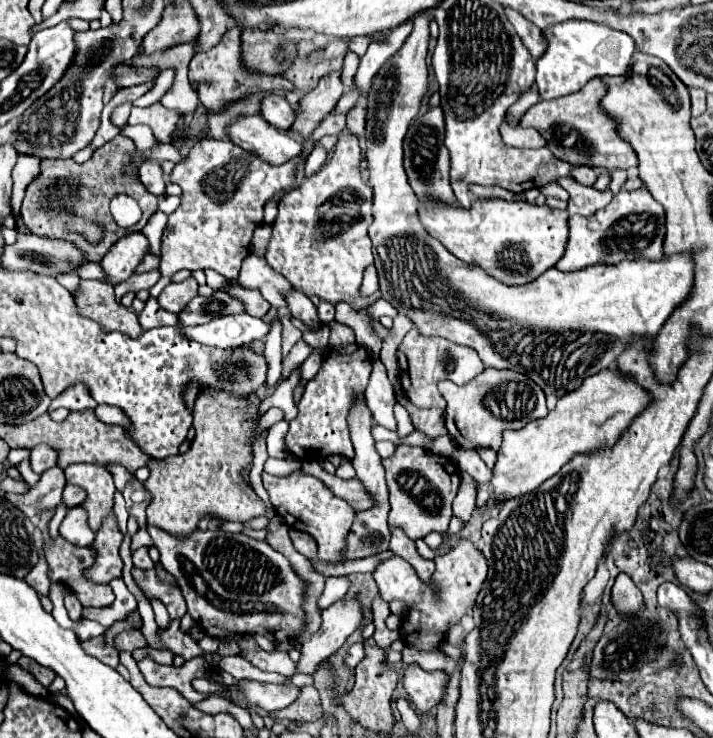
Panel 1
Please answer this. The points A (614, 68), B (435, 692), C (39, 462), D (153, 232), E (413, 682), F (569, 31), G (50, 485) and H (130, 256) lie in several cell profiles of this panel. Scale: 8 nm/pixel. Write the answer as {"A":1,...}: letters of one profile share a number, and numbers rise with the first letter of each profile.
{"A":1,"B":2,"C":3,"D":4,"E":2,"F":1,"G":5,"H":6}

